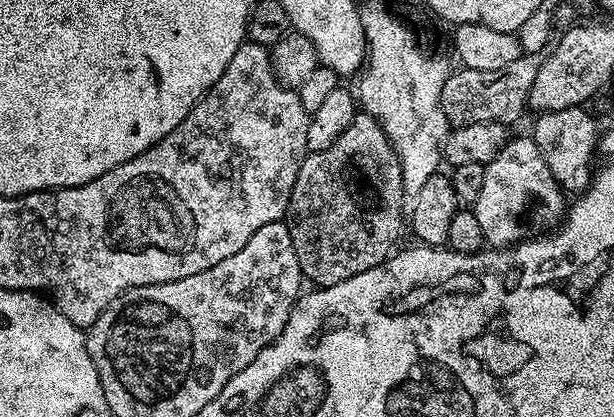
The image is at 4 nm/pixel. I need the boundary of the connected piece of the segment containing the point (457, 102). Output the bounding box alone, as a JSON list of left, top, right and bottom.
[440,55,542,127]

